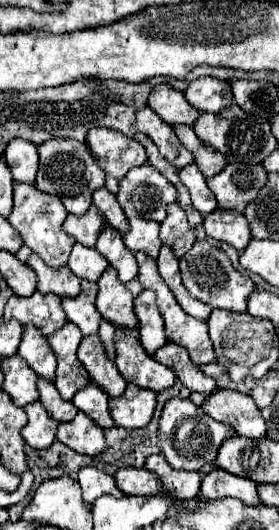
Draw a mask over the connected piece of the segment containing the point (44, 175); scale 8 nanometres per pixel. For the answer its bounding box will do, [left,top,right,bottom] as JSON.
[35,139,105,215]

